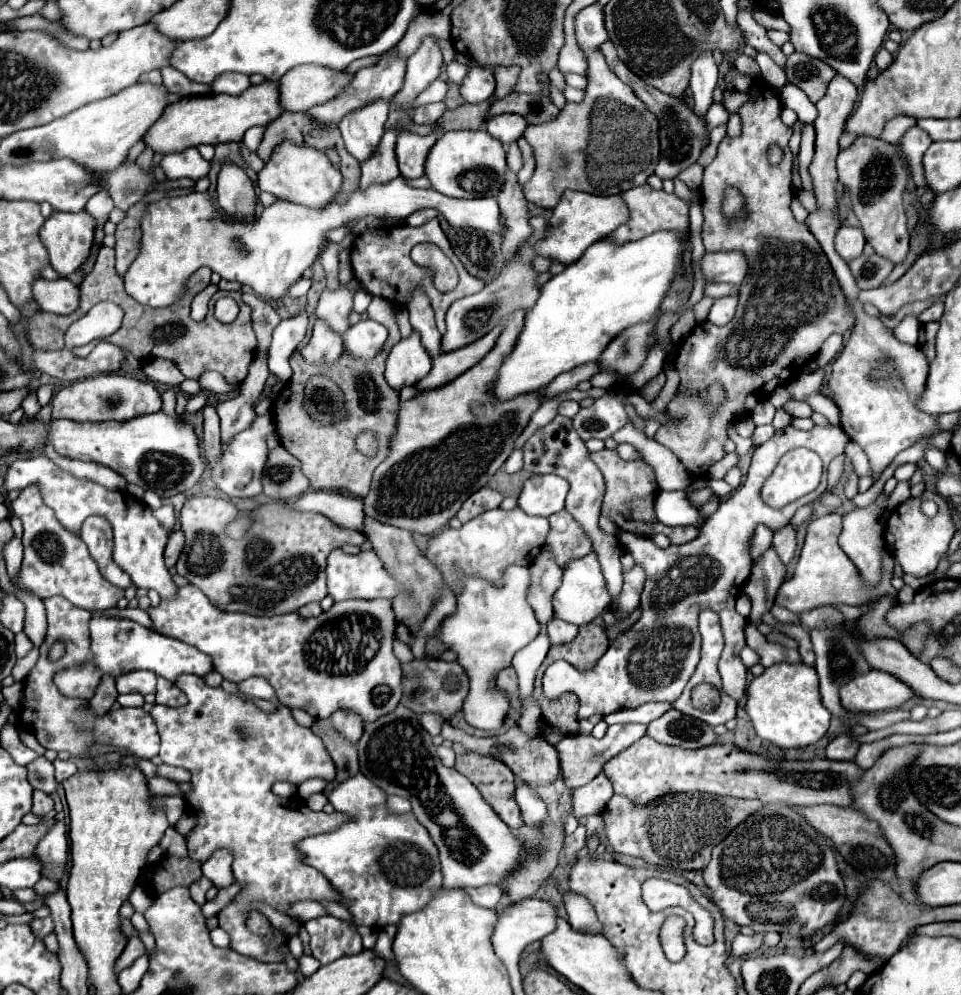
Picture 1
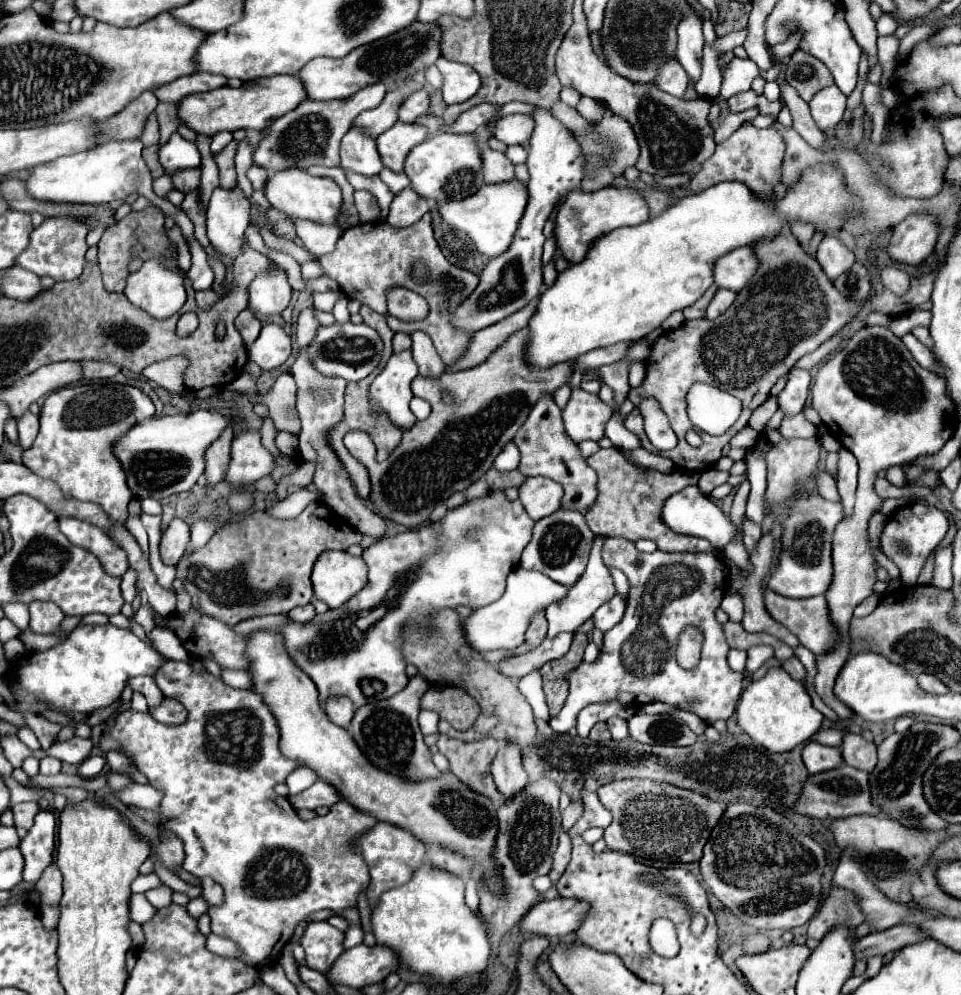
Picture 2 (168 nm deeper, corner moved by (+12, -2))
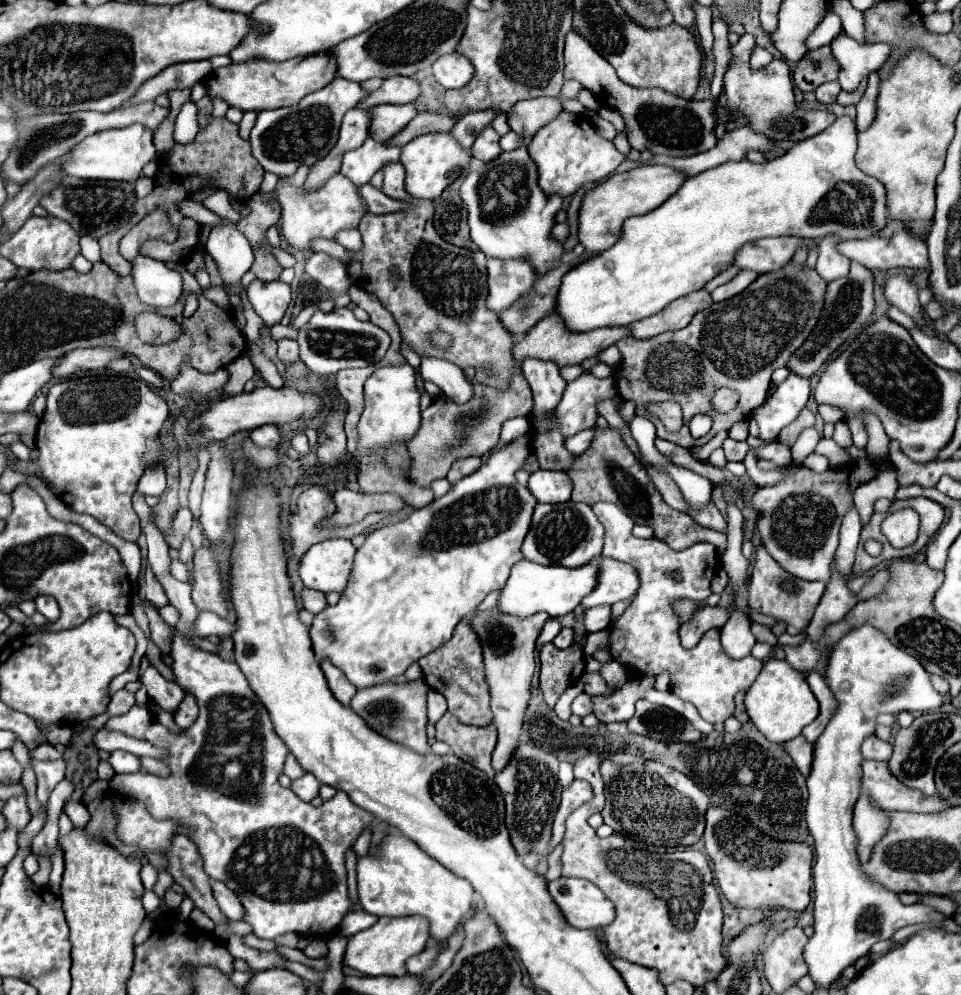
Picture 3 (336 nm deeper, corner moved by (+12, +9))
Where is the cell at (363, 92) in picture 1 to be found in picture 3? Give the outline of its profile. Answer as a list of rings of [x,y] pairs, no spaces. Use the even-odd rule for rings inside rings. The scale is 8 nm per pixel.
[[[337,78],[325,88],[307,94],[295,106],[259,112],[249,138],[255,160],[265,168],[265,172],[273,172],[279,178],[293,176],[299,164],[315,164],[335,146],[343,114],[355,108],[363,98],[367,98],[367,94],[369,92],[363,90],[361,84]]]

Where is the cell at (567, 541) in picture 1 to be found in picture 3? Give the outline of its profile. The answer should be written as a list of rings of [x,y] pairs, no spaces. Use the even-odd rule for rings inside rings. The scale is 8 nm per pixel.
[[[563,502],[563,504],[537,504],[531,520],[529,534],[521,546],[523,558],[543,564],[543,566],[565,566],[579,568],[601,556],[603,548],[603,526],[597,520],[591,506],[581,502]]]

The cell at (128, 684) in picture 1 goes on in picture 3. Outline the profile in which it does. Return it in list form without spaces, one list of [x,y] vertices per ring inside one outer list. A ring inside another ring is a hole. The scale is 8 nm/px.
[[[149,666],[149,668],[147,668],[147,672],[143,674],[141,682],[143,682],[143,686],[147,688],[149,696],[151,696],[163,710],[167,710],[167,712],[173,712],[173,710],[179,706],[179,702],[183,700],[183,696],[185,696],[185,692],[183,692],[175,682],[165,680],[155,666]]]

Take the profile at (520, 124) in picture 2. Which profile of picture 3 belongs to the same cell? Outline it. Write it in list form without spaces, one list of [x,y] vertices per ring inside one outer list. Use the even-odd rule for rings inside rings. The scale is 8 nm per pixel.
[[[559,98],[523,100],[507,112],[507,124],[515,134],[523,138],[531,138],[539,128],[551,122],[559,112],[561,112]]]

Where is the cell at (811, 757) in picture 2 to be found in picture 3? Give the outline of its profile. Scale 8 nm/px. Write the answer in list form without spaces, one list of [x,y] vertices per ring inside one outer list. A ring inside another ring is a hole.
[[[797,736],[789,742],[785,742],[785,750],[791,754],[791,758],[795,760],[797,768],[801,770],[803,776],[809,776],[811,772],[811,764],[813,764],[813,752],[815,752],[815,746],[811,742],[805,740],[805,736]]]

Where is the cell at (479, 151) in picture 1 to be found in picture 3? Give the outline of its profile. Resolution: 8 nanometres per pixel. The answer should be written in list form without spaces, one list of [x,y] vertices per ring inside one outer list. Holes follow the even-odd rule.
[[[449,132],[423,134],[401,148],[401,164],[405,166],[407,172],[405,188],[413,198],[435,200],[449,184],[471,172],[471,160],[473,160],[471,152],[465,150]]]

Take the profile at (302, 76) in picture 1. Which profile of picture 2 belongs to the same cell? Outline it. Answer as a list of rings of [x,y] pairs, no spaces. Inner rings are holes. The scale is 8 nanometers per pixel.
[[[415,21],[409,27],[385,39],[357,47],[347,57],[341,59],[317,57],[311,63],[307,63],[307,67],[303,67],[303,71],[299,71],[297,77],[303,81],[309,99],[319,99],[319,101],[347,99],[371,83],[383,81],[385,85],[393,85],[397,81],[409,79],[419,69],[435,65],[435,61],[441,57],[441,37],[443,33],[437,21],[433,23]]]

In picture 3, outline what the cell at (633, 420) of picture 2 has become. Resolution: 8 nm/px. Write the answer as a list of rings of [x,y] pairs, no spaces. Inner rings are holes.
[[[789,262],[779,272],[761,274],[739,296],[725,302],[711,304],[699,312],[683,330],[663,332],[649,340],[635,340],[625,336],[617,342],[623,362],[617,378],[621,398],[637,404],[637,414],[651,418],[657,438],[675,442],[690,449],[707,444],[719,430],[731,428],[735,422],[749,418],[749,414],[765,400],[771,384],[771,372],[787,364],[791,354],[803,346],[813,332],[825,304],[827,282],[807,264],[793,266]],[[727,386],[739,392],[739,406],[729,414],[717,414],[709,406],[711,392]],[[681,390],[681,392],[679,392]],[[677,400],[683,408],[683,420],[689,422],[695,414],[713,414],[713,428],[703,438],[691,438],[687,424],[679,432],[667,432],[661,421],[650,415],[646,405],[653,402]]]

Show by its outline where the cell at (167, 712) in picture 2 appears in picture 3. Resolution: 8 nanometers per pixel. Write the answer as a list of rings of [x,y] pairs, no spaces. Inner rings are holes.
[[[185,694],[185,698],[181,700],[179,708],[173,712],[173,720],[179,728],[189,728],[193,724],[193,720],[197,718],[197,702],[191,694]]]

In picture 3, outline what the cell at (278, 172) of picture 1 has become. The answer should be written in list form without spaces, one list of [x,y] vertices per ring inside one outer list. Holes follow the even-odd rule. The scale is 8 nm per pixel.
[[[343,174],[331,176],[331,180],[317,190],[305,190],[301,186],[293,186],[287,178],[281,178],[275,198],[281,206],[283,236],[293,248],[309,248],[313,238],[333,238],[341,228],[357,226],[361,220],[361,196],[357,186],[351,184],[351,180],[347,180]]]

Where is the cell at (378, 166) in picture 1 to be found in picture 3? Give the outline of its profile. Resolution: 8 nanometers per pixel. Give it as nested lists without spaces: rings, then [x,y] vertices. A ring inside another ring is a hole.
[[[363,184],[359,188],[359,194],[361,198],[365,200],[367,204],[367,210],[373,212],[373,214],[387,214],[387,212],[397,212],[401,208],[407,208],[409,204],[407,202],[401,202],[401,200],[393,200],[389,196],[385,196],[379,188],[375,188],[373,184]]]

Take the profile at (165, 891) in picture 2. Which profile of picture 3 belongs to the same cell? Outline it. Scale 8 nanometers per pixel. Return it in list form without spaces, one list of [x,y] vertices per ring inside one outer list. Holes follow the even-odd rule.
[[[151,864],[143,866],[143,870],[141,870],[141,880],[143,880],[143,886],[145,886],[145,890],[151,890],[151,888],[155,886],[157,872],[155,872],[155,868],[151,868]]]

